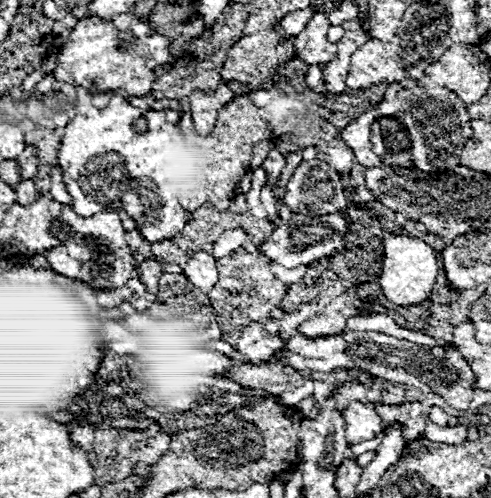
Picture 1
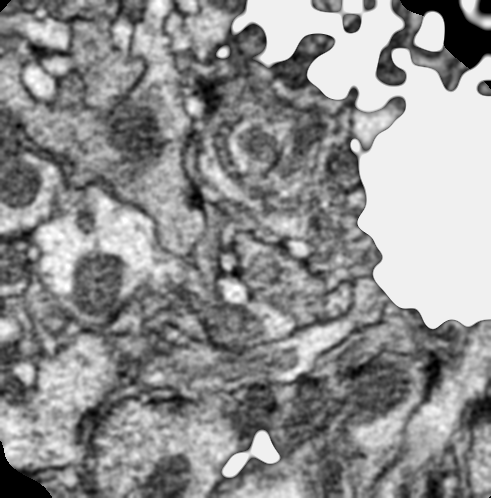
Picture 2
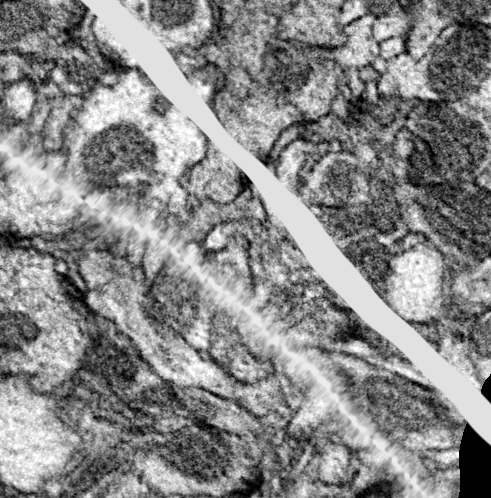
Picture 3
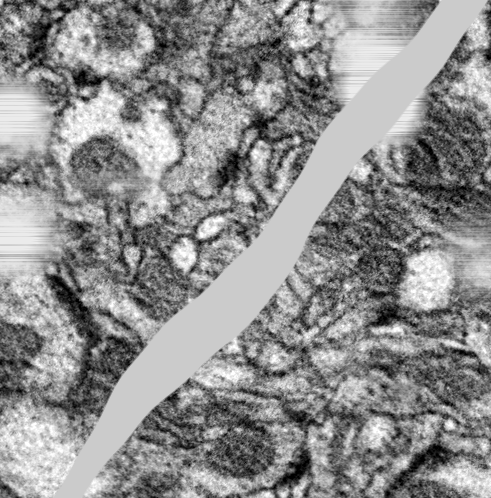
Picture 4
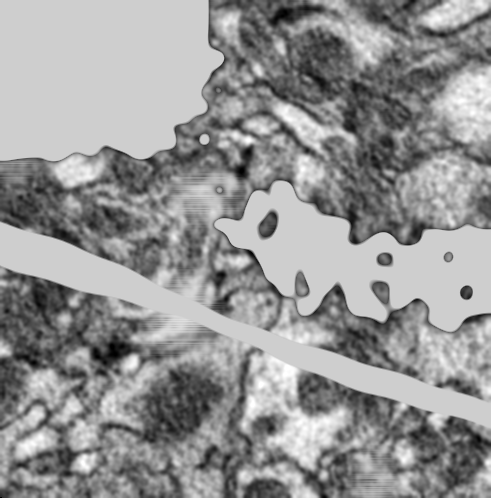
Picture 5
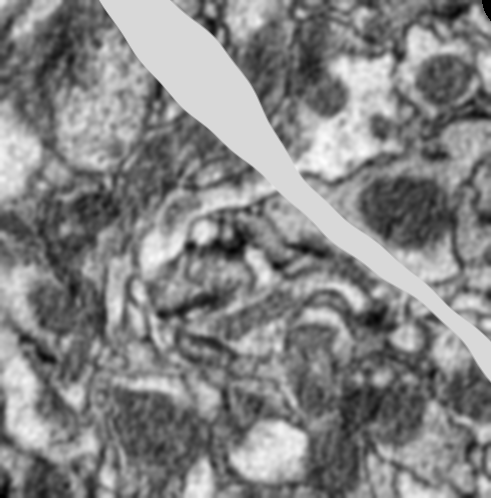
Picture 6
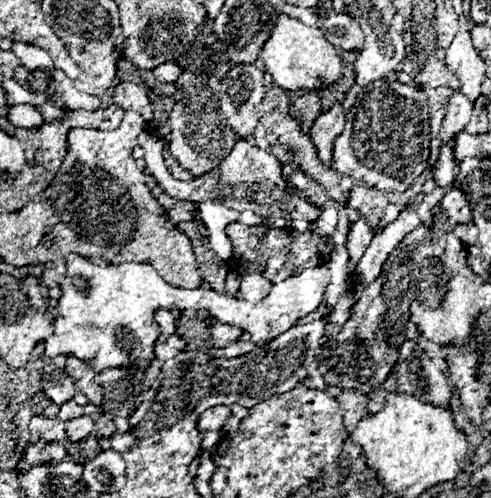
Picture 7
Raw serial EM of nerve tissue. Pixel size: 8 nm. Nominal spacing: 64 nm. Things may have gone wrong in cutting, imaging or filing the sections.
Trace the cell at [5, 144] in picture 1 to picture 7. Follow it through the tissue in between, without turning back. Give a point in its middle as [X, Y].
[78, 428]

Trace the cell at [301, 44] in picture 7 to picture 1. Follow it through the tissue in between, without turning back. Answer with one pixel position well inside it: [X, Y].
[410, 270]

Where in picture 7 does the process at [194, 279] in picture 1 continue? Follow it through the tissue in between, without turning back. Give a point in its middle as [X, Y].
[254, 287]

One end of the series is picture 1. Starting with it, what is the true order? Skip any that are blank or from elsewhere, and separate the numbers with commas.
1, 4, 3, 2, 5, 6, 7

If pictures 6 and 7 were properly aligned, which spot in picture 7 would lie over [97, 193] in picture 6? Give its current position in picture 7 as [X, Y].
[329, 373]

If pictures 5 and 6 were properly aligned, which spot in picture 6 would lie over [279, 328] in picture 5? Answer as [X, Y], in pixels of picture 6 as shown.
[309, 164]

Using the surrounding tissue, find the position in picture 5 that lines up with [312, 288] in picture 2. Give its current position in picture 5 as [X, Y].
[262, 154]

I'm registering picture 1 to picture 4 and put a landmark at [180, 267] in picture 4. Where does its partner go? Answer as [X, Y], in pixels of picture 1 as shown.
[201, 284]

